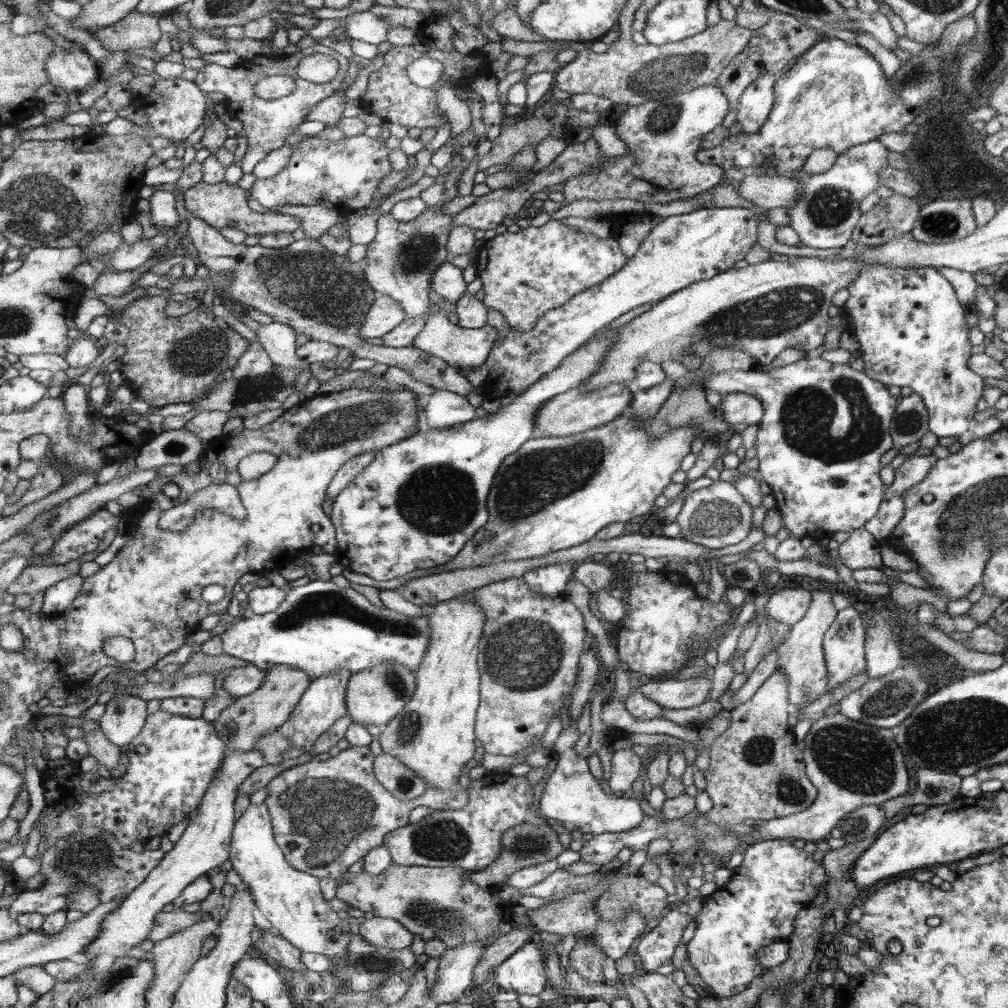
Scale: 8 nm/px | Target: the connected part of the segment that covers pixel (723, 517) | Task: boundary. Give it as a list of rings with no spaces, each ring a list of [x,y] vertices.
[[[718,479],[708,487],[689,493],[675,522],[680,526],[682,539],[711,550],[735,545],[746,539],[752,529],[752,516],[753,507],[733,482]]]

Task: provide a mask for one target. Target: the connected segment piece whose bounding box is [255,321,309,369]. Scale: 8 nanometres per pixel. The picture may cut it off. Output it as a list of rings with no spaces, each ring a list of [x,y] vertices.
[[[273,321],[262,325],[255,331],[262,348],[268,353],[270,360],[276,366],[309,368],[309,363],[301,361],[296,354],[296,330],[294,328]]]

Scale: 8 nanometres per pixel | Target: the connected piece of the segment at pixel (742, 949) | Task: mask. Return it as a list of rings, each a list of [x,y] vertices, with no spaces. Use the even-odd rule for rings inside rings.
[[[789,839],[766,840],[748,845],[742,849],[742,856],[744,856],[744,859],[740,866],[731,872],[732,876],[730,882],[727,883],[724,888],[718,888],[715,893],[706,896],[706,900],[702,902],[700,912],[696,917],[689,920],[696,922],[696,930],[693,938],[687,943],[686,962],[688,968],[693,968],[694,972],[699,973],[699,976],[702,977],[702,981],[712,990],[714,996],[722,998],[728,998],[729,996],[743,992],[753,978],[761,976],[763,972],[768,969],[764,968],[764,966],[758,962],[758,951],[760,951],[760,948],[774,941],[788,940],[788,937],[790,937],[790,934],[794,931],[794,917],[798,910],[809,906],[811,900],[816,897],[818,889],[828,883],[826,882],[828,874],[826,874],[826,870],[824,870],[821,862],[815,861],[812,854],[808,854],[804,848],[796,848],[793,841]]]

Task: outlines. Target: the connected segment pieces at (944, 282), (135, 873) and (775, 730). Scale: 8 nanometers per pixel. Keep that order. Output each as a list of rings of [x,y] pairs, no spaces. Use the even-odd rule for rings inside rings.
[[[856,260],[862,267],[862,272],[856,280],[852,280],[848,290],[850,291],[850,298],[842,307],[842,314],[847,318],[847,330],[855,334],[860,343],[859,353],[864,361],[864,372],[869,377],[875,377],[876,380],[882,381],[888,386],[908,386],[912,388],[913,392],[923,398],[926,410],[929,414],[928,430],[936,434],[938,438],[958,438],[958,442],[962,445],[968,444],[974,440],[983,439],[988,434],[992,434],[1002,427],[1002,421],[996,418],[989,418],[984,422],[978,422],[974,419],[974,414],[977,411],[978,401],[982,399],[982,386],[984,380],[980,375],[968,367],[968,358],[970,358],[970,348],[972,345],[968,340],[969,324],[966,322],[966,306],[962,305],[955,294],[955,288],[948,279],[944,278],[940,271],[930,266],[922,266],[922,268],[902,268],[902,266],[891,266],[888,264],[866,264],[862,260]]]
[[[84,826],[83,832],[74,832],[66,838],[56,840],[43,854],[40,854],[40,873],[46,876],[46,882],[38,890],[19,890],[13,898],[12,920],[16,921],[18,914],[38,912],[45,917],[60,910],[67,911],[66,895],[68,891],[80,883],[90,883],[100,887],[100,902],[106,903],[112,899],[132,892],[143,880],[146,880],[149,872],[154,870],[165,852],[162,849],[143,850],[134,852],[128,848],[122,848],[120,842],[114,838],[114,834],[106,833],[102,826]]]
[[[776,670],[746,702],[732,709],[728,725],[710,749],[710,765],[704,771],[705,791],[713,806],[704,814],[719,826],[738,824],[746,818],[774,820],[800,813],[813,804],[818,790],[804,774],[806,757],[788,730],[788,678]]]

